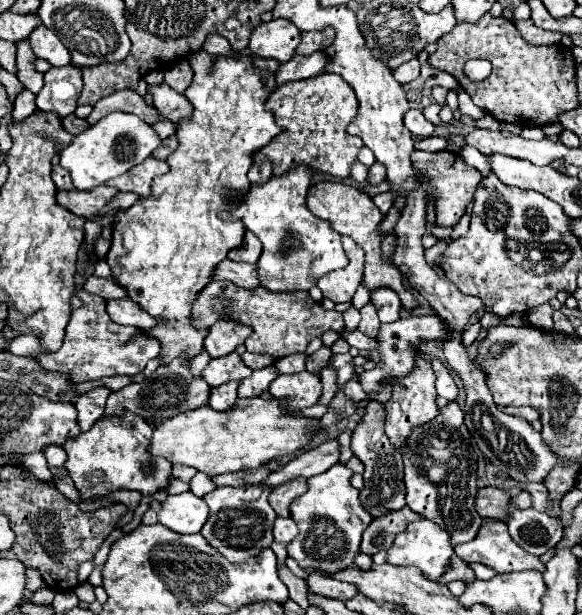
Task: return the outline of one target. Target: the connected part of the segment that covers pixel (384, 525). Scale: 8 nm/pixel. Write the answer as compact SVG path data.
M404 507L400 511L384 515L384 517L372 519L372 523L368 525L368 529L362 535L360 551L366 555L374 555L378 551L388 551L394 537L406 529L406 523L410 523L410 519L422 519L422 517L414 515L414 511L410 511L410 507Z

